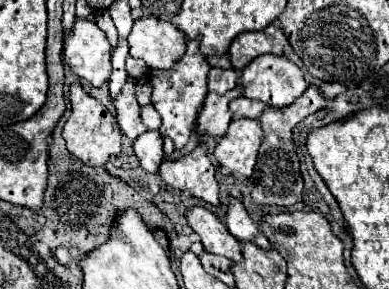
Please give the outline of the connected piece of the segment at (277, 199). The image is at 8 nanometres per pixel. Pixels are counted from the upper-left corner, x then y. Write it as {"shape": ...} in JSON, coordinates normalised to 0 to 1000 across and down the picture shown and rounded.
{"shape":[[[797,294],[751,363],[725,370],[725,377],[704,377],[704,370],[684,370],[674,405],[668,405],[668,433],[679,453],[674,474],[674,502],[668,502],[668,536],[663,536],[663,564],[653,585],[653,654],[648,654],[648,696],[663,709],[756,709],[776,689],[781,668],[781,626],[771,606],[771,557],[751,495],[751,446],[761,426],[771,426],[781,405],[792,405],[797,391],[833,377],[838,349],[823,329],[817,301]]]}

